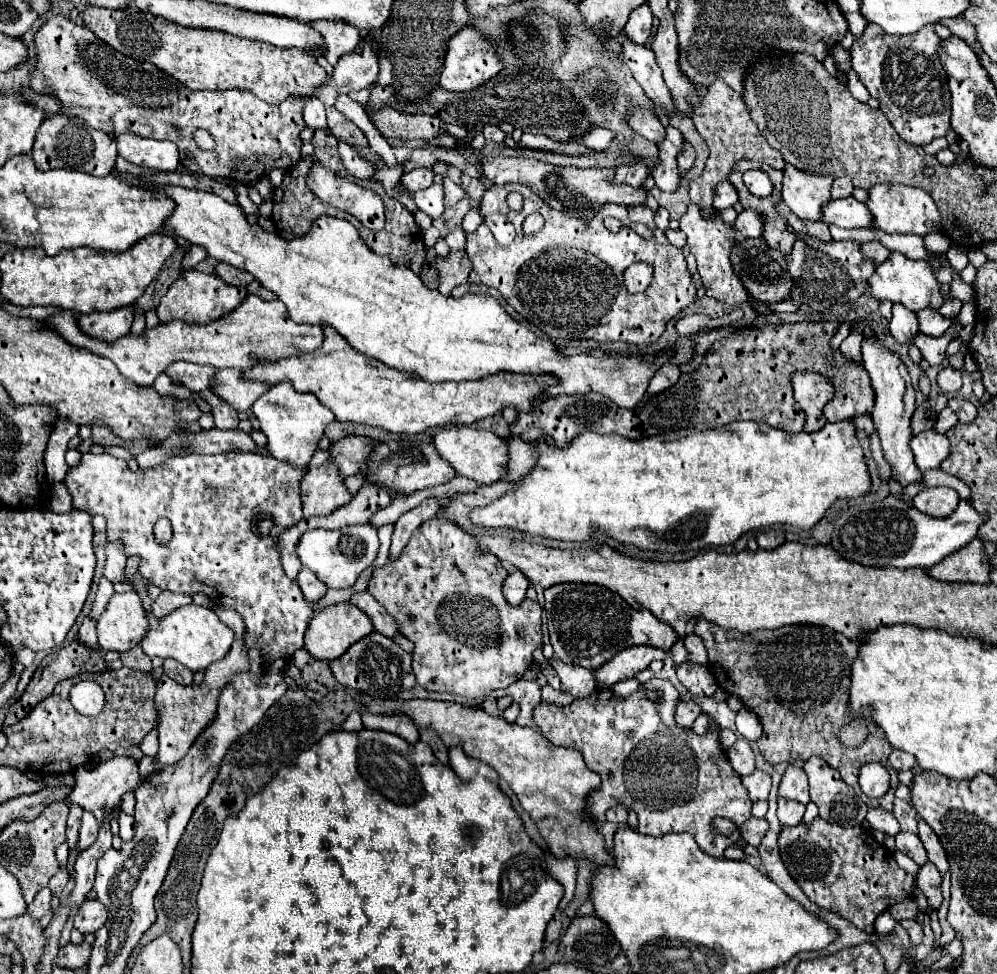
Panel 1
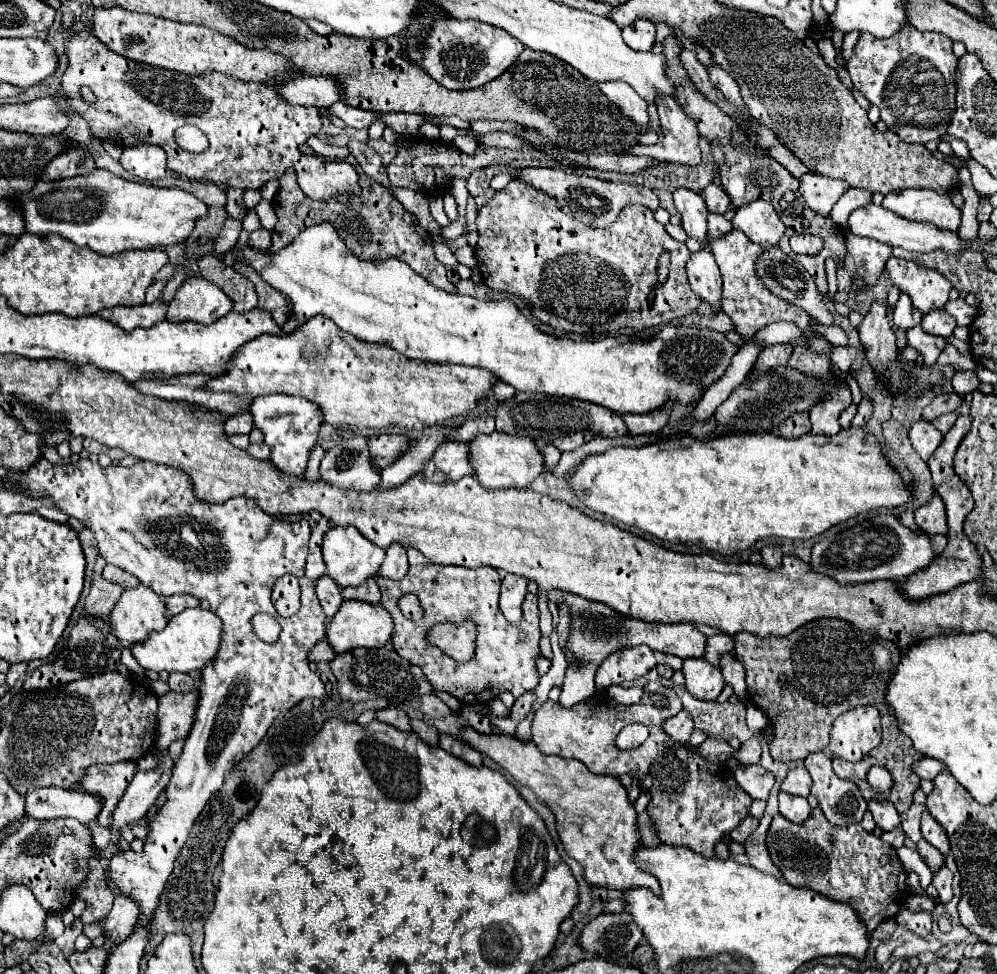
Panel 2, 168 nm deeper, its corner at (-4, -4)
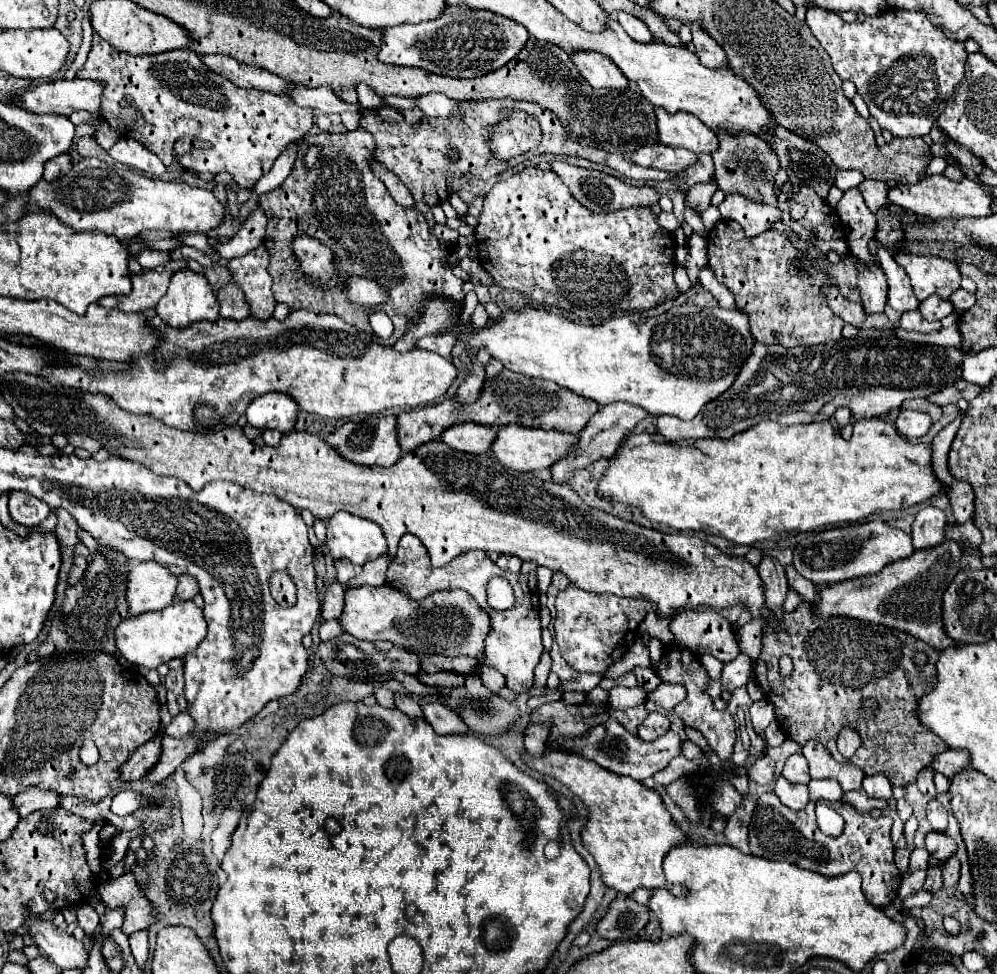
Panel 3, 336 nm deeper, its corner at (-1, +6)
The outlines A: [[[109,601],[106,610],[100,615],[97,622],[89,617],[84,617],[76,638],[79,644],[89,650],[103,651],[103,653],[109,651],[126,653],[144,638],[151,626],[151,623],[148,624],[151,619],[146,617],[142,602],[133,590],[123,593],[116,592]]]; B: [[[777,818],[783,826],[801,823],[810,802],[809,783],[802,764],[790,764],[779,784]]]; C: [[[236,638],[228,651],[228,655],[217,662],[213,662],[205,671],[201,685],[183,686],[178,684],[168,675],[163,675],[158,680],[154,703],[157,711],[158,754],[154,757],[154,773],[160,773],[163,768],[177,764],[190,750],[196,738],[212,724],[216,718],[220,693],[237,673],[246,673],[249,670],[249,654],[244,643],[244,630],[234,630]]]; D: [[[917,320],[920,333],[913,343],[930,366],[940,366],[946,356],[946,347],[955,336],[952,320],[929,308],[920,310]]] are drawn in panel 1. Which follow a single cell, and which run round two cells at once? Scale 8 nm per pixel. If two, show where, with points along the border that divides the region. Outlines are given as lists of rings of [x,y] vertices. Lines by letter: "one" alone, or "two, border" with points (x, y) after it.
A: two, border (97, 622), (95, 628), (96, 641), (100, 650)
B: two, border (779, 797), (795, 799), (805, 805)
C: one
D: two, border (951, 325), (939, 336), (920, 333)

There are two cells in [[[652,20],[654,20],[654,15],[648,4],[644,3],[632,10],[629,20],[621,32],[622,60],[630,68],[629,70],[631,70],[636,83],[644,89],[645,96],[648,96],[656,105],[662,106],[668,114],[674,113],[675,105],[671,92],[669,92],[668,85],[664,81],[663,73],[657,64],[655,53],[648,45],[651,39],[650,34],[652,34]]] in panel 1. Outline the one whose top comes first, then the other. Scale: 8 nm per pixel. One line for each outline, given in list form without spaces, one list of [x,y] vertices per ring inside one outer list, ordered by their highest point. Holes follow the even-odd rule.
[[[644,3],[632,10],[621,35],[627,36],[627,38],[634,41],[636,45],[647,45],[651,39],[652,20],[654,20],[653,12],[648,7],[648,4]]]
[[[621,35],[621,53],[623,62],[630,68],[636,83],[644,89],[645,96],[656,105],[662,106],[667,113],[675,112],[675,105],[663,73],[656,61],[655,53],[647,45],[634,43],[634,41]]]

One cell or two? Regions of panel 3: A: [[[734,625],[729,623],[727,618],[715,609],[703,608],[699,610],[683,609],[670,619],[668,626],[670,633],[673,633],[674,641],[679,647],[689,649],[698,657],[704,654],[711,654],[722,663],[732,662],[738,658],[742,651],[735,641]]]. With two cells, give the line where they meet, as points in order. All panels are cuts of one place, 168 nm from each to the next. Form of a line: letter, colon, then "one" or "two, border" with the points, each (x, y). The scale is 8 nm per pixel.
A: one

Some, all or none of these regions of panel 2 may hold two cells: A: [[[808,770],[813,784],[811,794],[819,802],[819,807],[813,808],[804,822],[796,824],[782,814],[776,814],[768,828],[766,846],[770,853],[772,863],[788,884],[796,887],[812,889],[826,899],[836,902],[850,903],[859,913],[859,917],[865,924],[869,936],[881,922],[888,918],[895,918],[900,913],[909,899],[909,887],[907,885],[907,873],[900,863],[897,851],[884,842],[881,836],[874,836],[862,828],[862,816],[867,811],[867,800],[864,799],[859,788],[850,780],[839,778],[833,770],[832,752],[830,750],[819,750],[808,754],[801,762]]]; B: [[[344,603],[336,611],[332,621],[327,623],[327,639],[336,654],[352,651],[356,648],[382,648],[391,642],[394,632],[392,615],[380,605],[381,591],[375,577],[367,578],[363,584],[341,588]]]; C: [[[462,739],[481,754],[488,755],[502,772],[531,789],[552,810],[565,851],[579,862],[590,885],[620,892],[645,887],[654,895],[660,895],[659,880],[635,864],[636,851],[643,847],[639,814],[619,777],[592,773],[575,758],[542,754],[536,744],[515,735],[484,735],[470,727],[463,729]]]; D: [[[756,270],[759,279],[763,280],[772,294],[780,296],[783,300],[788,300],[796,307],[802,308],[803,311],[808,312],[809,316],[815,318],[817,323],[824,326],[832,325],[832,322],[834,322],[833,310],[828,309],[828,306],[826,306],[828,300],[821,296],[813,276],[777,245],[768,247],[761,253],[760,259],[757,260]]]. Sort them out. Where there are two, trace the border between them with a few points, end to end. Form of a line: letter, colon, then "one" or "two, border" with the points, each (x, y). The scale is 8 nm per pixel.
A: two, border (819, 806), (825, 817), (832, 824), (847, 825), (849, 823), (859, 823)
B: two, border (345, 601), (348, 599), (361, 599), (365, 602), (379, 604)
C: one
D: one

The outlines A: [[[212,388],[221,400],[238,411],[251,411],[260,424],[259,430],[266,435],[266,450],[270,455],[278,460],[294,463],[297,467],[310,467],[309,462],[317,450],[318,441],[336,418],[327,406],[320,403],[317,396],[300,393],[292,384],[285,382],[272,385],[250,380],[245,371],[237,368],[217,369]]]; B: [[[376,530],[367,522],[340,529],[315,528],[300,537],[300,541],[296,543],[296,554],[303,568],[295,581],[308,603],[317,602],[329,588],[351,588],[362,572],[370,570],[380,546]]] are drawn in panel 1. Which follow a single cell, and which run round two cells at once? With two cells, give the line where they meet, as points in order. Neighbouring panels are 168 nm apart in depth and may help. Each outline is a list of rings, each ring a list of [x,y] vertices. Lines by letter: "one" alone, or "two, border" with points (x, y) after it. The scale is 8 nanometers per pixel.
A: two, border (273, 385), (251, 405), (251, 410)
B: two, border (303, 568), (307, 567), (327, 588)

